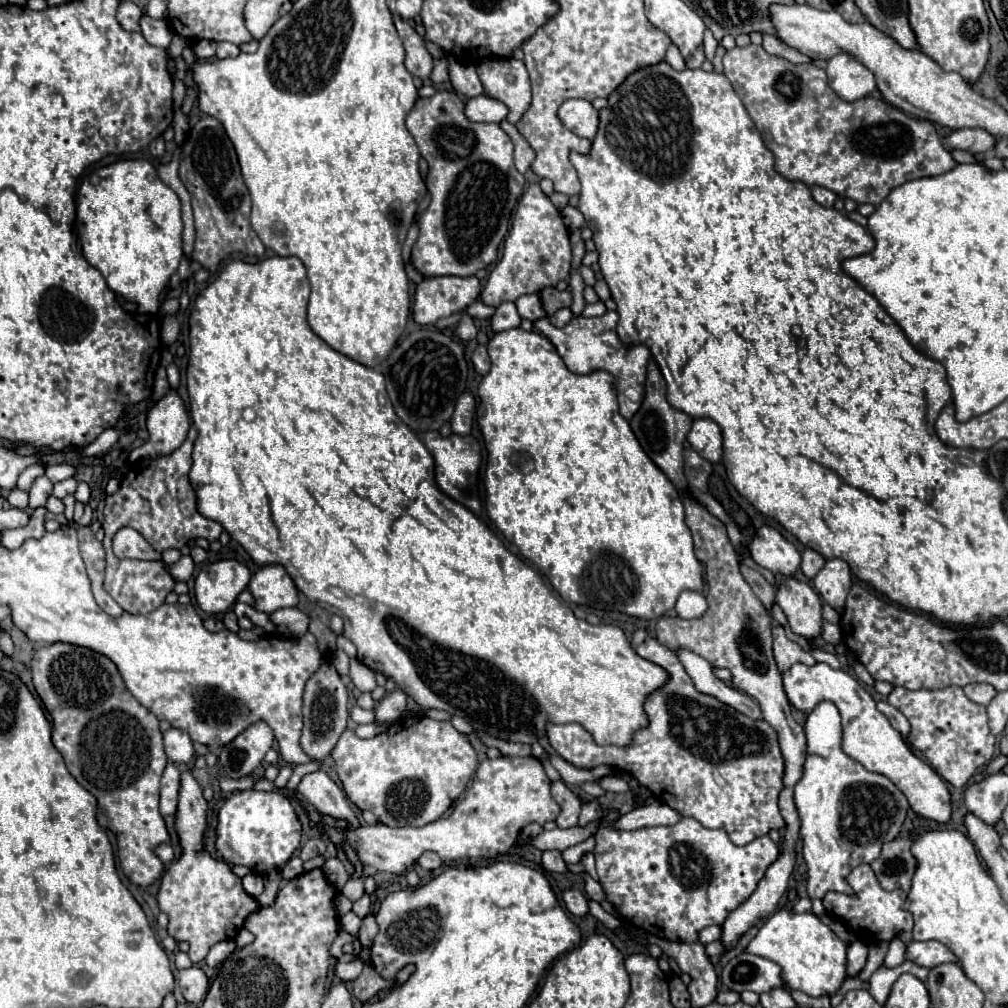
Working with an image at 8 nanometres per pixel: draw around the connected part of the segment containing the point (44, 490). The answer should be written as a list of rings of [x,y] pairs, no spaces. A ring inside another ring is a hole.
[[[46,475],[34,479],[34,485],[30,487],[30,509],[44,507],[50,493],[52,493],[52,481]]]

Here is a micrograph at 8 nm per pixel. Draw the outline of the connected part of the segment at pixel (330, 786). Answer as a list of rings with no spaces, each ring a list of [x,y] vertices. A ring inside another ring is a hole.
[[[324,771],[304,775],[298,785],[298,793],[302,793],[318,811],[332,817],[344,817],[352,827],[358,827],[358,819],[350,809],[346,793]]]

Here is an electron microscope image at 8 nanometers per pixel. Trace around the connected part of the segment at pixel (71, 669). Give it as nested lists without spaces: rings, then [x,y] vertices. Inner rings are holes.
[[[50,643],[40,647],[32,659],[32,683],[36,693],[40,695],[44,707],[50,711],[54,719],[52,743],[66,761],[72,777],[88,789],[98,799],[98,823],[104,829],[116,833],[118,841],[118,859],[124,875],[136,885],[150,885],[160,879],[164,865],[154,855],[154,847],[158,843],[168,843],[170,835],[166,831],[164,819],[158,811],[158,795],[160,795],[160,777],[168,763],[162,745],[162,733],[158,729],[158,719],[140,705],[132,693],[124,687],[118,667],[104,655],[70,643]]]

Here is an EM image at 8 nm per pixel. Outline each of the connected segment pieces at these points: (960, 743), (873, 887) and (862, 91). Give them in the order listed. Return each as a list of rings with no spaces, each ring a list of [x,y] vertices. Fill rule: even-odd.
[[[894,687],[888,695],[888,703],[910,721],[912,731],[908,735],[908,743],[922,751],[936,773],[954,787],[964,787],[968,779],[992,759],[996,737],[988,729],[986,707],[972,703],[964,695],[962,687],[944,687],[936,691],[910,691],[904,687]]]
[[[858,865],[856,869],[850,871],[846,881],[854,889],[854,895],[830,891],[822,901],[824,901],[824,909],[836,915],[852,931],[854,937],[860,937],[860,941],[866,945],[874,945],[882,941],[888,943],[902,931],[912,931],[912,915],[902,907],[906,901],[906,893],[902,889],[884,891],[878,885],[878,879],[870,865]]]
[[[838,53],[828,61],[826,67],[830,87],[846,101],[856,101],[870,95],[876,87],[876,77],[854,57]]]

